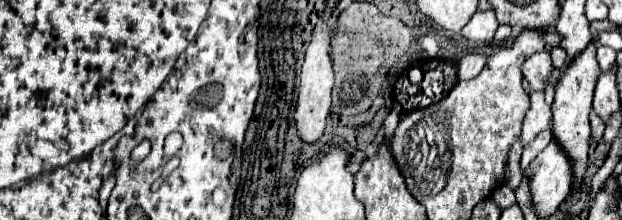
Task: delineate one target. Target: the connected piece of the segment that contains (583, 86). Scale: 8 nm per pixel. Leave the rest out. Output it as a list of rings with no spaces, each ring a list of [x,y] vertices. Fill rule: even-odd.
[[[591,40],[589,48],[585,48],[585,52],[581,52],[581,56],[577,56],[577,60],[573,60],[573,64],[569,64],[567,68],[561,70],[561,76],[555,84],[555,102],[553,102],[553,136],[557,138],[557,142],[563,146],[563,150],[567,152],[567,156],[573,160],[573,188],[579,186],[585,166],[587,166],[587,150],[589,150],[589,138],[591,138],[591,126],[589,126],[589,112],[593,110],[591,102],[593,102],[593,88],[597,84],[597,76],[601,74],[599,64],[597,64],[597,46],[595,40]]]

